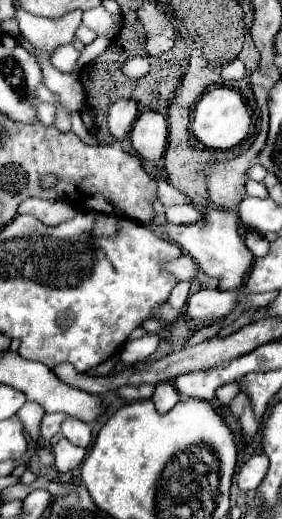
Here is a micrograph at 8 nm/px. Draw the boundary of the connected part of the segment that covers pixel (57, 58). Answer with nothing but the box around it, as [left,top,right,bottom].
[52,43,80,73]

